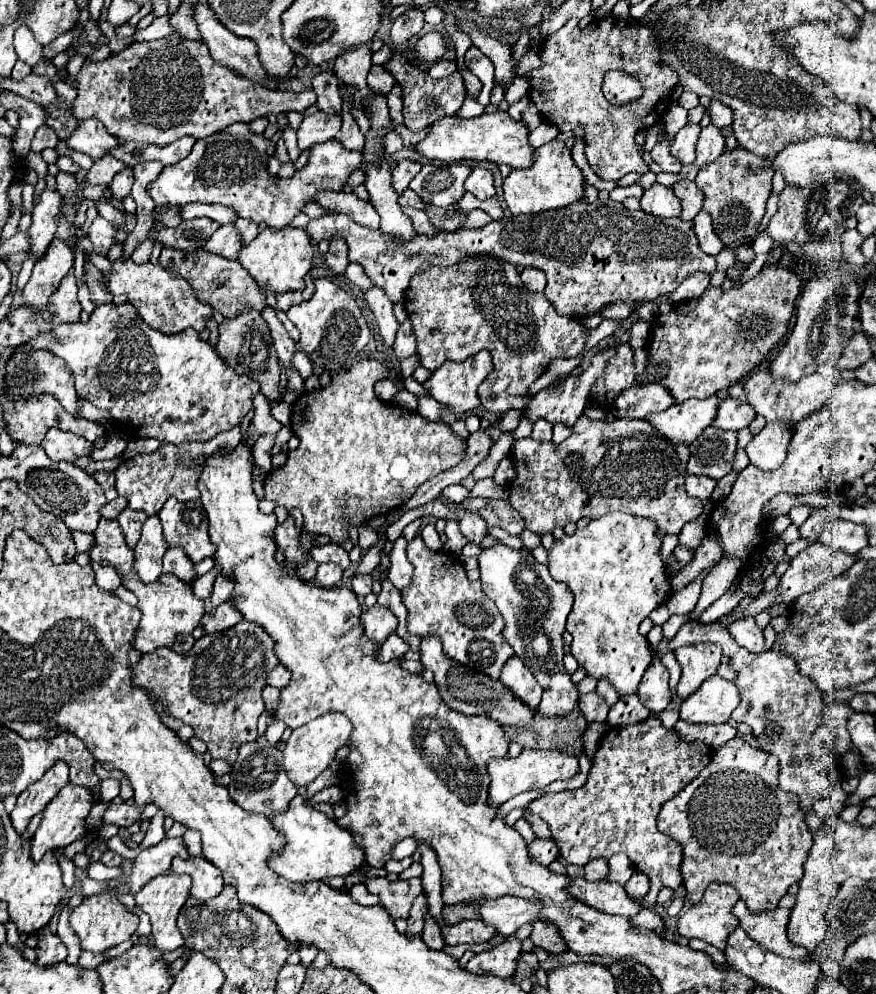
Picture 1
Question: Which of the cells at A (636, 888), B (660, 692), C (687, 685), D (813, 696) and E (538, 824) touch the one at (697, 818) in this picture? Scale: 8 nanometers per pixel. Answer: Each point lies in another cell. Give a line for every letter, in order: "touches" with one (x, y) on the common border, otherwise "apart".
A: apart
B: apart
C: apart
D: touches (778, 776)
E: apart

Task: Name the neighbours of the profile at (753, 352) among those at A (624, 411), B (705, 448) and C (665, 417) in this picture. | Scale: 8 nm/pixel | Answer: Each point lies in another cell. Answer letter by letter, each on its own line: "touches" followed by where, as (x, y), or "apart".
A: touches (668, 391)
B: apart
C: touches (698, 398)

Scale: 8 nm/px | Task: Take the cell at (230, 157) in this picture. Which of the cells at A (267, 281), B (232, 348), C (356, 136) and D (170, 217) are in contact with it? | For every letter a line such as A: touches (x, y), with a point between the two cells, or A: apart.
A: touches (274, 227)
B: apart
C: touches (347, 148)
D: touches (172, 204)

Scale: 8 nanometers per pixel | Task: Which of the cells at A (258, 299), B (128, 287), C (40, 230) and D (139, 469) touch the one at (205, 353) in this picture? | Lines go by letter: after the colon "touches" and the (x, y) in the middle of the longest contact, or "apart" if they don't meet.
A: apart
B: touches (158, 330)
C: apart
D: touches (199, 441)

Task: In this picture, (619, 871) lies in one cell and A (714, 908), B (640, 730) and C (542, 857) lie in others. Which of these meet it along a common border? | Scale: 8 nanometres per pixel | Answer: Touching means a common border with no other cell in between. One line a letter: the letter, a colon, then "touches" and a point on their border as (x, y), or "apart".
A: apart
B: touches (628, 859)
C: apart

